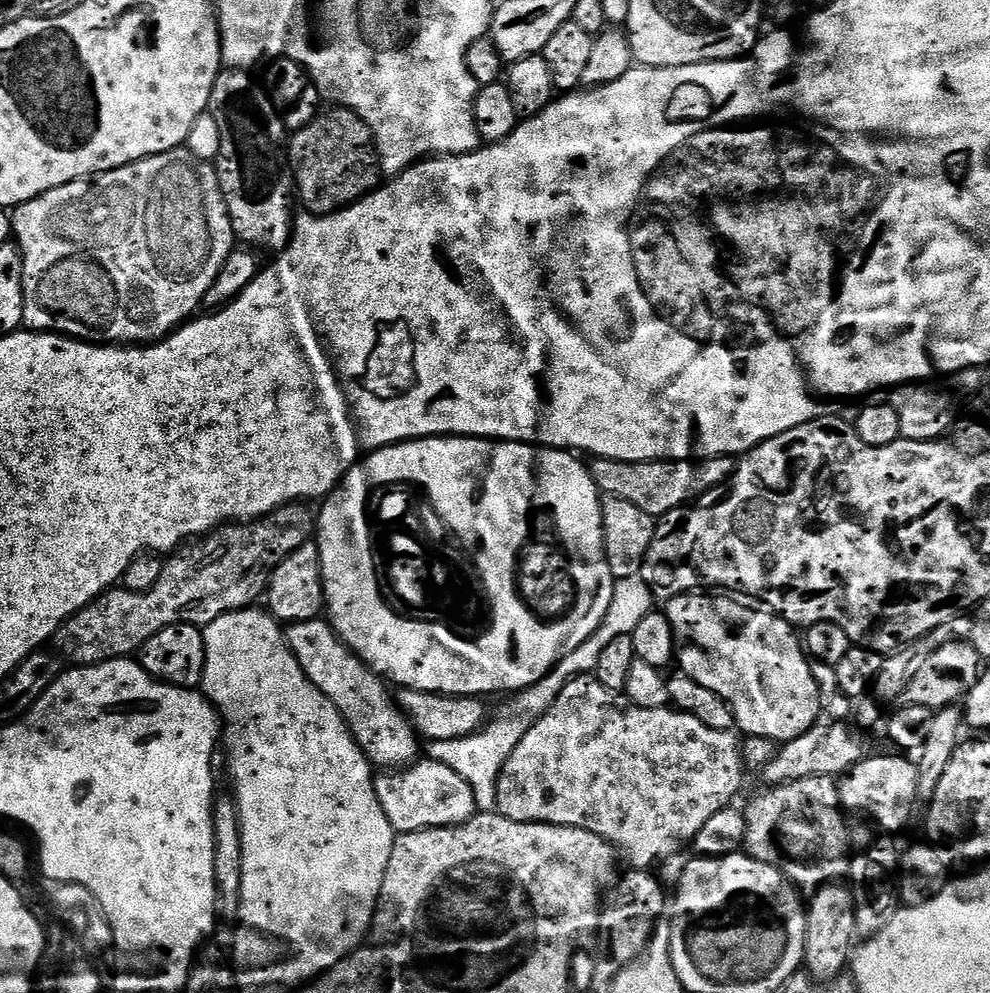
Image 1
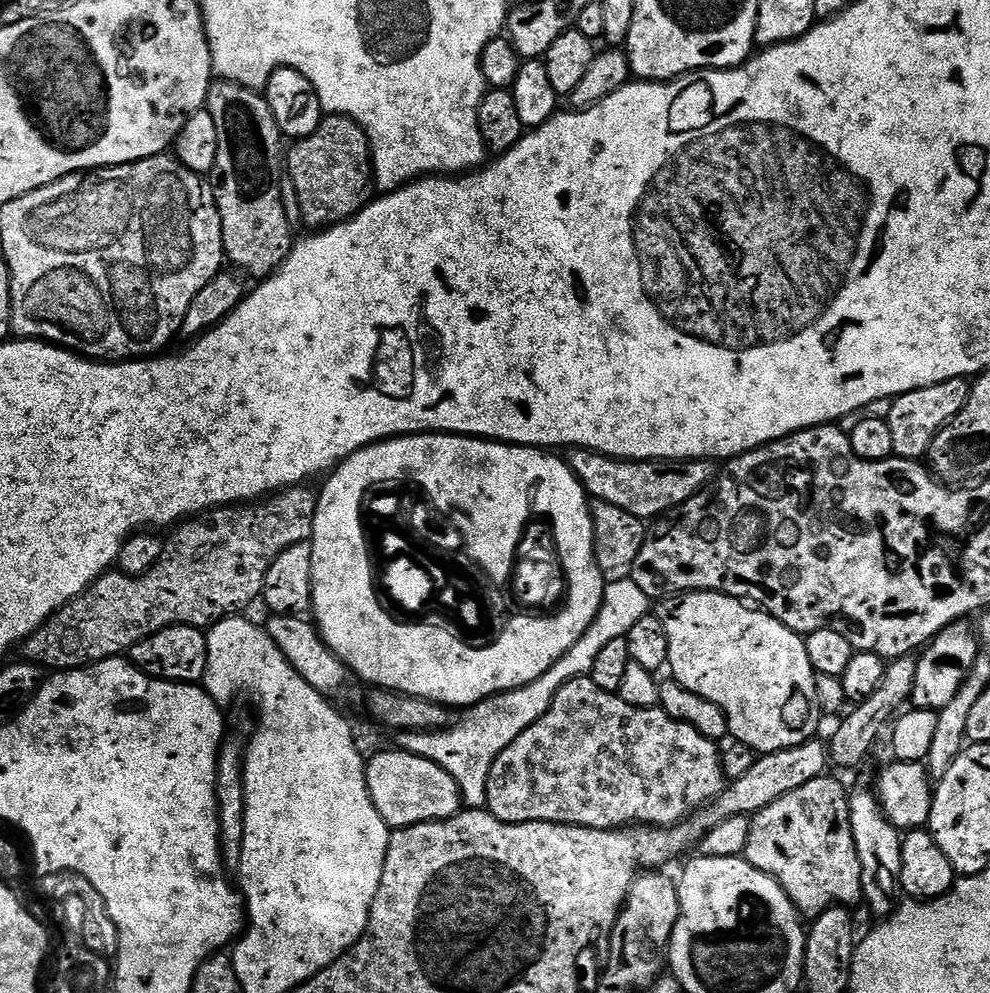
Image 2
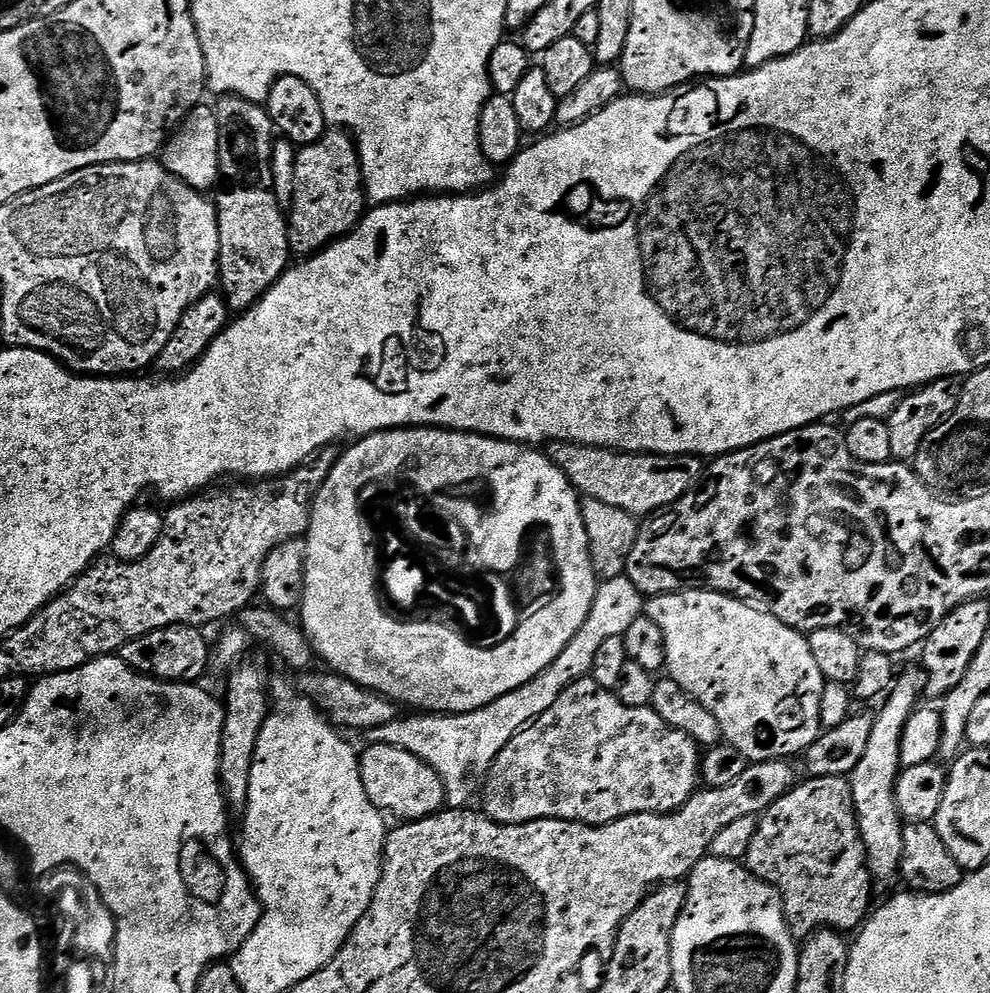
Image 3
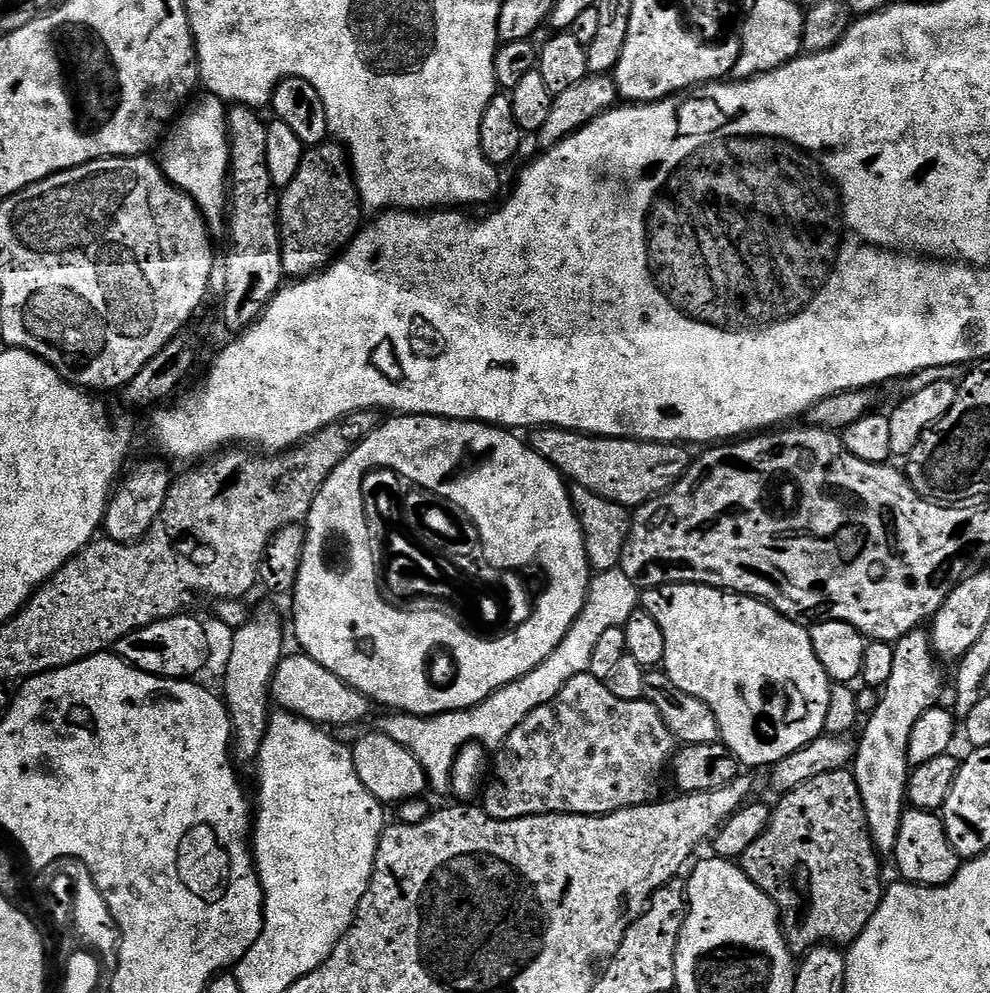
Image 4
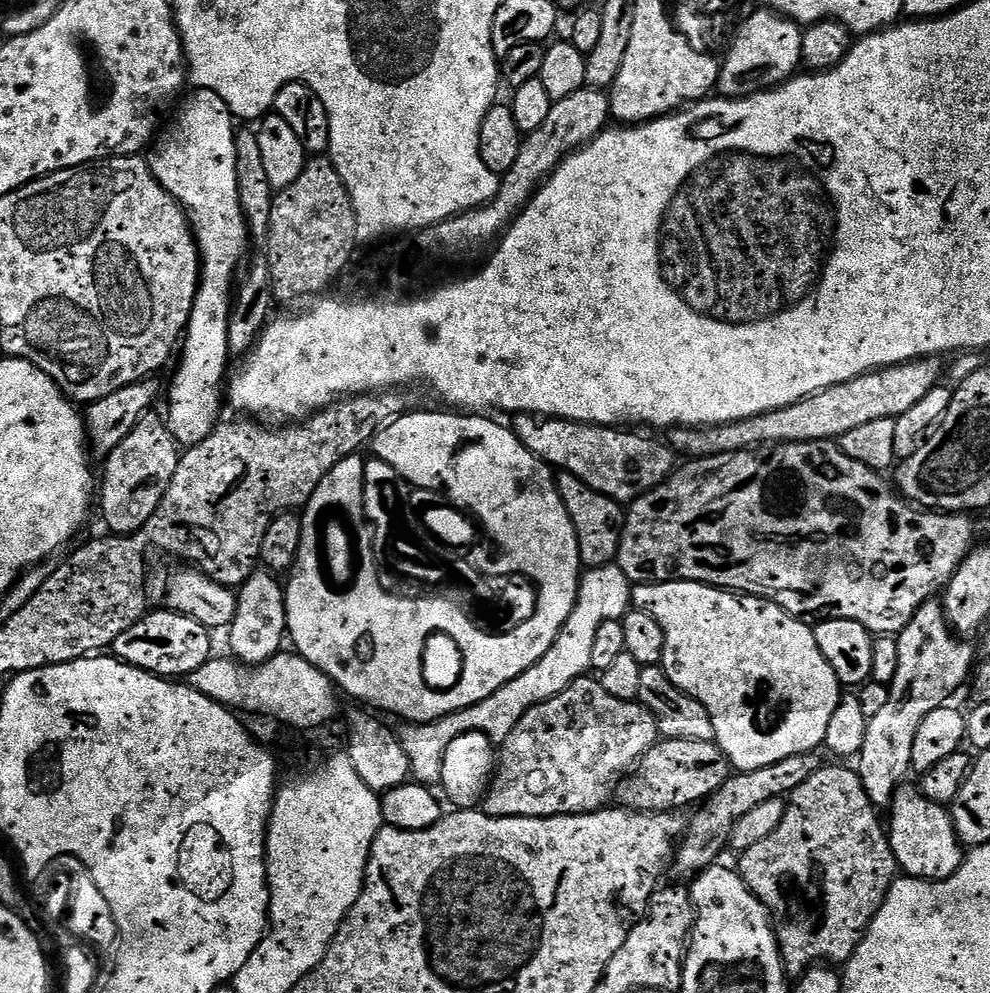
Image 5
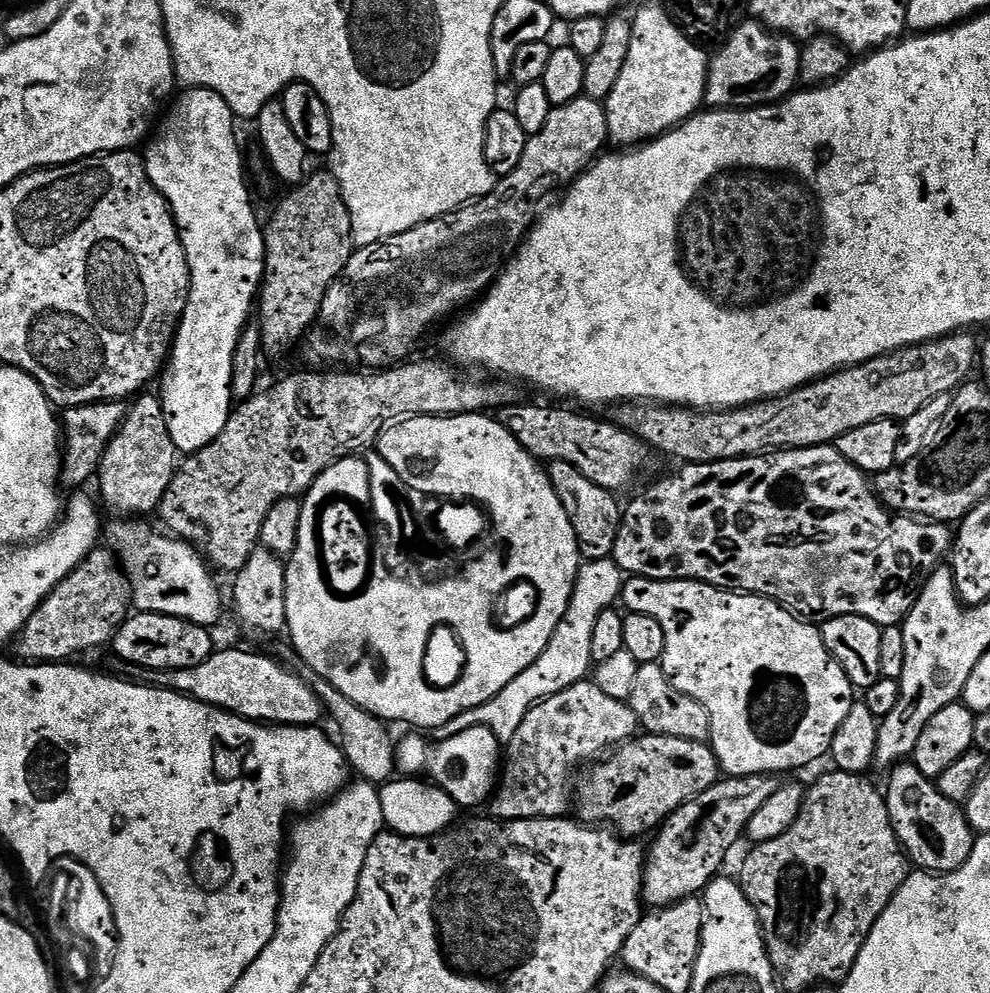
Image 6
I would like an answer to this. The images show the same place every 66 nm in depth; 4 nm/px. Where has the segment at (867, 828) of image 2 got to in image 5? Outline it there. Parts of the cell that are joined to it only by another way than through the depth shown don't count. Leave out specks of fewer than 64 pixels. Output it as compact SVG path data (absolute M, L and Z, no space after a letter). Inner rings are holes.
M935 599L927 600L914 614L914 618L910 618L907 626L898 633L898 674L894 674L894 682L889 687L886 706L868 721L866 742L862 744L858 757L862 786L866 786L866 794L877 810L887 809L891 805L893 794L909 779L908 772L913 771L914 737L918 735L918 726L922 726L926 714L930 714L930 710L945 707L951 701L948 699L967 680L969 683L974 672L974 663L972 664L972 648L968 643L967 639L959 638L952 631L952 625L944 616L943 607Z

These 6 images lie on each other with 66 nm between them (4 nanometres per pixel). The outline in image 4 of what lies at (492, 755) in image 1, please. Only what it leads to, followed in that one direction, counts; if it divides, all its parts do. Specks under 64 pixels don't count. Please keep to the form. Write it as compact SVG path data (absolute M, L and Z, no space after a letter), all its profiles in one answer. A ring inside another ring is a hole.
M621 568L595 573L588 582L588 597L578 614L578 618L570 626L566 638L558 642L558 646L541 664L534 666L530 674L510 682L490 694L480 704L472 708L463 708L457 712L443 712L437 716L412 716L408 712L388 714L385 720L374 724L375 731L383 732L386 738L394 738L398 746L410 750L410 754L420 756L422 752L425 772L429 781L447 781L452 771L452 763L456 756L468 744L483 744L485 749L496 750L523 720L538 706L546 706L578 674L588 671L590 657L594 646L601 635L611 628L623 628L630 614L638 611L642 604L641 589L636 587ZM420 728L424 731L424 752L420 749Z

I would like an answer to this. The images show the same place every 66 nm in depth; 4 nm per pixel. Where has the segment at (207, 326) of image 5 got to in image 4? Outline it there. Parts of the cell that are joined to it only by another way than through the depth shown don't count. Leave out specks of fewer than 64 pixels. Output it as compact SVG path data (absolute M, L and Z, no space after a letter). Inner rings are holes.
M204 94L201 100L193 99L183 109L182 115L169 127L162 143L159 145L158 163L164 171L164 176L176 188L181 188L200 208L208 231L212 234L223 233L226 228L226 213L228 211L228 194L230 181L228 179L228 108L225 101L211 94Z

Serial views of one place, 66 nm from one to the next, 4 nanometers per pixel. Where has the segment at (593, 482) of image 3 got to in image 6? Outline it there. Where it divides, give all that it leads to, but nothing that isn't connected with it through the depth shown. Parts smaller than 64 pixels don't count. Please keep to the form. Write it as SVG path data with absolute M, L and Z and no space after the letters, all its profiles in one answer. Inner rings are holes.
M517 402L499 409L498 419L504 429L537 461L570 462L570 466L586 474L590 482L595 482L608 492L623 493L623 488L630 487L647 470L648 463L654 457L653 449L640 437L618 427L611 419L595 420L592 416L583 416L568 408L547 408L544 404Z

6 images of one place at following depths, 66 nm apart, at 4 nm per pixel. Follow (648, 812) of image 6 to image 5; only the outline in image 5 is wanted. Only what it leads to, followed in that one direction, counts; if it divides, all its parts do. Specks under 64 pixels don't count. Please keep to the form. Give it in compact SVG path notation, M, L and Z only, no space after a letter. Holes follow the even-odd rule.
M661 739L640 761L638 767L618 785L618 800L623 807L634 812L670 812L684 810L687 804L699 805L719 790L734 774L732 763L714 742L701 740Z

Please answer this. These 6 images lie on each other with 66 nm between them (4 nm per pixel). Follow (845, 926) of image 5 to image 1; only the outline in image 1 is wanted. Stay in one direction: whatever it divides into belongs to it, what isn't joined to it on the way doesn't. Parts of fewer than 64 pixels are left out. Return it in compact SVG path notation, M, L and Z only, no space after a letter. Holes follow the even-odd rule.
M815 776L777 784L764 791L768 792L754 797L743 809L747 855L773 864L797 889L808 894L843 881L850 872L850 851L837 781L830 776Z

